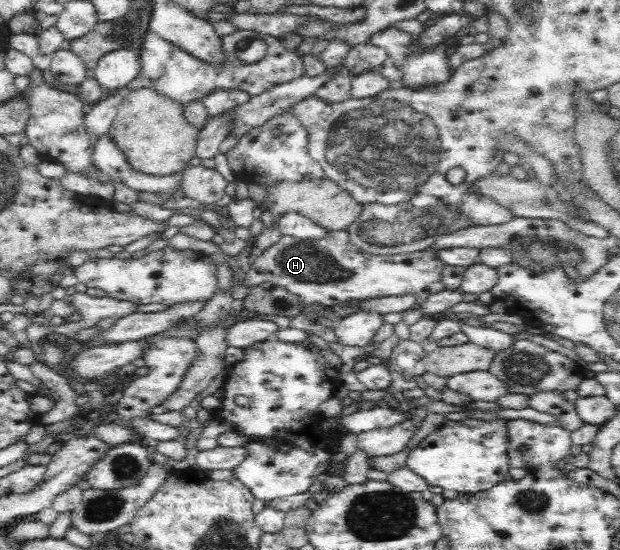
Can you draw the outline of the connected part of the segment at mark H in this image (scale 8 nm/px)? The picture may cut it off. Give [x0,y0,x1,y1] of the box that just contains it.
[242,231,445,310]

